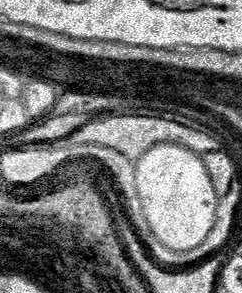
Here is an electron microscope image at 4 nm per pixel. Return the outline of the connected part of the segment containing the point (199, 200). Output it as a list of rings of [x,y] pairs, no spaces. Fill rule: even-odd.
[[[160,146],[151,148],[147,156],[136,159],[136,164],[137,195],[143,208],[143,216],[149,225],[149,233],[157,237],[157,243],[164,246],[170,255],[192,255],[203,244],[203,240],[214,237],[217,230],[215,220],[219,195],[215,192],[215,184],[211,184],[211,176],[207,176],[204,157],[187,148]]]

